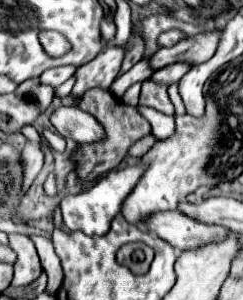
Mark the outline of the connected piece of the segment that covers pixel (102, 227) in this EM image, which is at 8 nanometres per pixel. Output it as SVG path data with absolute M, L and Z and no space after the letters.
M127 165L123 169L111 171L105 177L101 177L99 181L95 181L95 185L79 195L67 195L61 199L61 213L63 213L63 223L69 231L83 231L85 235L105 235L111 227L113 217L119 213L121 203L125 201L125 197L129 195L129 191L135 187L137 179L141 177L141 167L137 165Z

